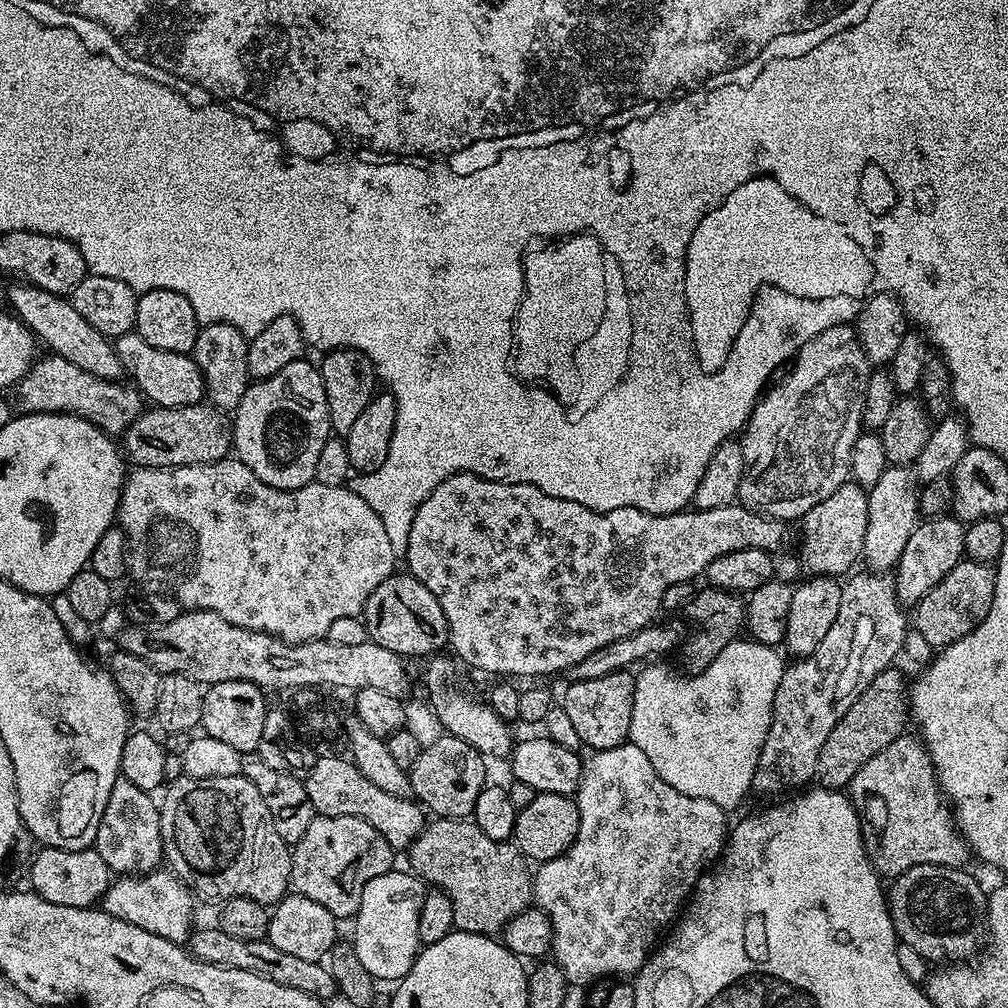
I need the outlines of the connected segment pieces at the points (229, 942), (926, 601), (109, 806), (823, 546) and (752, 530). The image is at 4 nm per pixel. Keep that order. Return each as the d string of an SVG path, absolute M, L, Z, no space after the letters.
M218 926L212 928L197 927L190 937L190 951L202 962L233 968L234 970L246 970L250 974L258 974L262 978L270 978L278 982L278 986L290 986L290 990L302 990L321 1002L328 1002L331 996L337 995L336 983L330 974L330 970L319 960L306 962L306 958L298 958L294 954L285 954L278 950L267 938L263 940L243 940L233 938L226 934Z
M962 559L946 578L942 578L929 590L920 603L915 605L914 629L929 643L933 650L939 650L958 642L958 638L966 638L970 630L990 614L990 602L994 602L994 586L996 570L991 564Z
M124 777L116 780L96 831L93 847L106 862L110 872L117 875L144 875L155 871L163 861L161 818L153 795L138 789Z
M855 482L838 486L838 490L830 494L830 498L822 498L818 506L811 508L802 518L804 549L800 552L800 560L808 574L840 578L851 573L857 567L856 560L858 564L864 555L867 517L867 491Z
M455 472L453 476L446 477L441 484L434 486L432 493L418 506L414 522L410 526L408 545L402 556L403 559L408 559L407 571L410 575L418 578L418 582L422 582L422 586L426 586L430 594L434 594L438 606L442 606L442 614L446 616L448 623L448 644L456 651L455 659L461 665L469 664L480 672L493 672L496 678L552 676L555 672L565 673L567 668L574 666L574 662L582 662L582 658L594 654L594 650L599 650L601 646L607 646L618 638L626 638L653 623L657 619L656 612L661 611L662 594L666 594L666 589L678 582L695 581L696 576L703 577L714 558L722 558L722 554L738 550L762 550L779 554L788 544L788 528L785 521L764 516L745 508L739 502L714 510L671 512L669 516L650 514L637 508L595 512L586 506L578 506L578 502L554 498L529 484L507 484L501 480L475 476L472 472Z

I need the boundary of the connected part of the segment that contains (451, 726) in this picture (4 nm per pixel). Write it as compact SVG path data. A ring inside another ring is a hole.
M444 654L429 659L428 664L428 700L440 719L440 724L449 736L462 738L470 746L474 746L485 757L492 755L507 757L514 747L514 739L508 733L509 725L504 722L491 708L488 702L479 700L470 689L464 685L462 677L456 673L458 664L455 659L447 660Z

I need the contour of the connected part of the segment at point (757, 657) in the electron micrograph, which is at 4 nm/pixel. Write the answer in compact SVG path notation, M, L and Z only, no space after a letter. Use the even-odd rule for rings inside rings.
M737 638L701 672L675 676L670 669L660 665L663 663L652 662L643 669L644 673L636 676L628 740L650 758L650 766L658 770L662 782L690 798L706 798L725 810L738 807L744 795L752 792L754 770L770 730L774 694L786 667L786 660L776 651L773 645L760 644L751 638Z

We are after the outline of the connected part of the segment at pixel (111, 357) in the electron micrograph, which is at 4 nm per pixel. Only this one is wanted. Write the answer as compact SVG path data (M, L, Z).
M27 282L16 287L20 288L12 288L8 292L8 300L12 303L11 311L16 319L28 327L28 331L43 347L44 344L48 347L45 349L66 358L66 362L74 362L74 366L79 366L98 378L121 379L120 359L113 341L109 337L103 336L98 330L94 330L94 326L90 326L90 322L86 322L86 318L82 318L82 314L78 314L71 299L56 296L53 292L47 292L41 288L33 288Z

